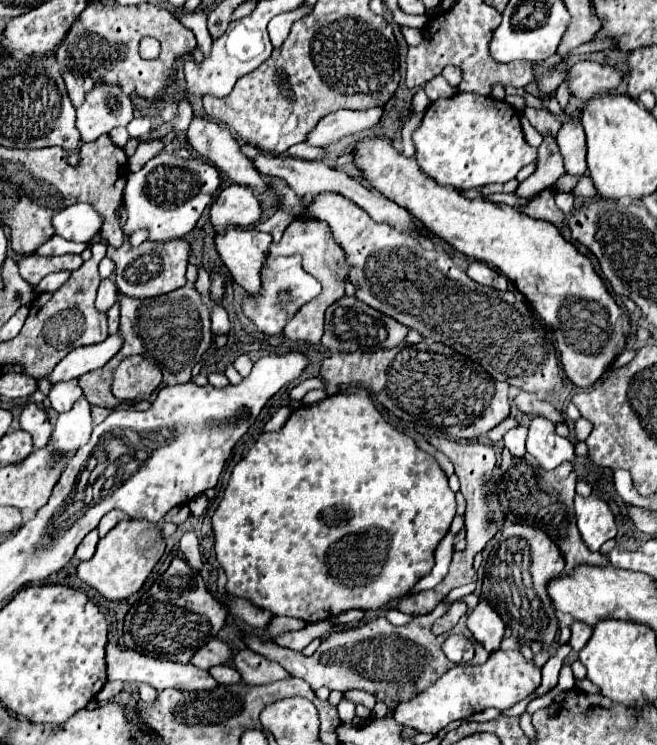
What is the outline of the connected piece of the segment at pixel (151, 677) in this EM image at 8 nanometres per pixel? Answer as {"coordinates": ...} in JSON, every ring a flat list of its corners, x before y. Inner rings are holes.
{"coordinates":[[107,644,107,680,123,680,123,682,147,682,155,690,165,690,165,688,179,688,187,692,195,690,213,690,217,682,211,678,207,670,199,670,193,664,181,664,181,662,171,662,171,660,161,660,161,658,151,658,145,654,139,654,133,648,127,646,117,646,117,644]]}

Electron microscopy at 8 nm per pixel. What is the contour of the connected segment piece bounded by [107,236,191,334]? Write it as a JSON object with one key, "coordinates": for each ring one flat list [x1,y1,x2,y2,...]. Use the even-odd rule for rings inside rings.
{"coordinates":[[129,236,123,238,123,244,119,248,109,246,107,256,117,264,115,270,115,284,119,295,116,303,107,312,108,332,115,334,119,330,120,307,119,301,122,296,129,298,155,298,161,294,169,294,177,288,183,288,187,284,185,280,185,268,189,262,189,244,185,240,169,240,169,242,143,242,141,246,133,248,129,244]]}

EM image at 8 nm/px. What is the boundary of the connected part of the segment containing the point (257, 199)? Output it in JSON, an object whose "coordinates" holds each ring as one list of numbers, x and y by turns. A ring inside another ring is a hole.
{"coordinates":[[231,184,223,188,209,210,211,224,219,228,227,226,257,226,265,210,265,202,257,190]]}

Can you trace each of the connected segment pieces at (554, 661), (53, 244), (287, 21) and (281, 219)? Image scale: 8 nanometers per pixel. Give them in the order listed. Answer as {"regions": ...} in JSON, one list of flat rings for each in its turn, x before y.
{"regions":[[[559,646,554,656,552,655,542,667,542,681,534,694,541,697,552,690,558,683,558,677,563,665,563,660,569,656,571,646]],[[53,236,49,238,41,248,37,248,37,254,81,254,85,248,89,248,87,244,75,244,75,242,67,242,61,236]],[[299,6,295,10,289,10,289,12,283,12,279,16,275,16,271,22,269,22,269,37,274,48,279,48,283,44,283,40,287,38,289,30,291,30,291,24,303,16,307,16,313,8,311,6]],[[277,210,269,220,265,220,263,224,257,226,257,230,265,230,265,232,271,232,273,242,279,242,282,238,285,228,295,220,297,216,295,214,289,214,289,212,283,212,283,210]]]}

